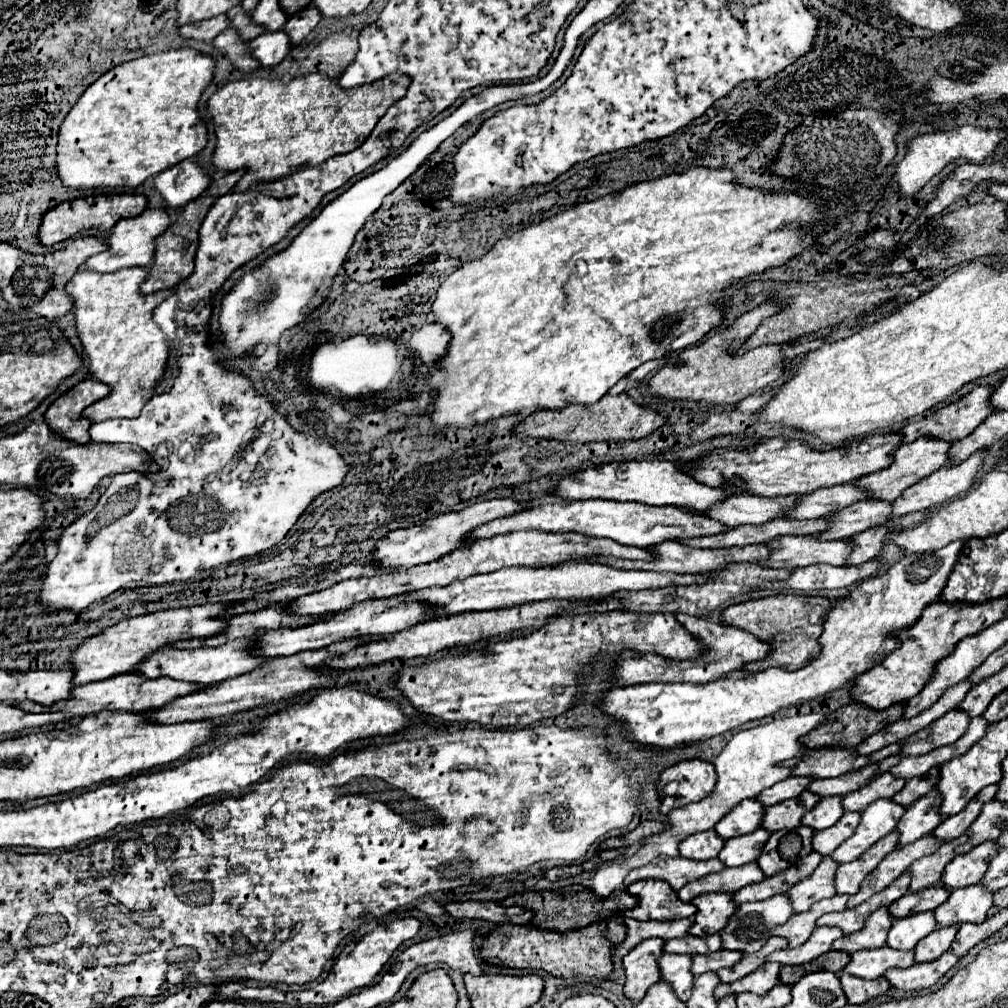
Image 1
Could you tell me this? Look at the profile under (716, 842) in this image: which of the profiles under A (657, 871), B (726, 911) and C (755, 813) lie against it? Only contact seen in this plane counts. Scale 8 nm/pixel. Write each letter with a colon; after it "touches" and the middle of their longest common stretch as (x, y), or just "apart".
A: touches (697, 859)
B: apart
C: touches (718, 834)

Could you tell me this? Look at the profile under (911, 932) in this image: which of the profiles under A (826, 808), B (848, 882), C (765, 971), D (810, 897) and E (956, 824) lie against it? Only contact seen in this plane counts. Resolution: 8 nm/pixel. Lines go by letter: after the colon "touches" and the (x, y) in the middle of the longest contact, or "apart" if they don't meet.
A: apart
B: apart
C: apart
D: apart
E: apart

